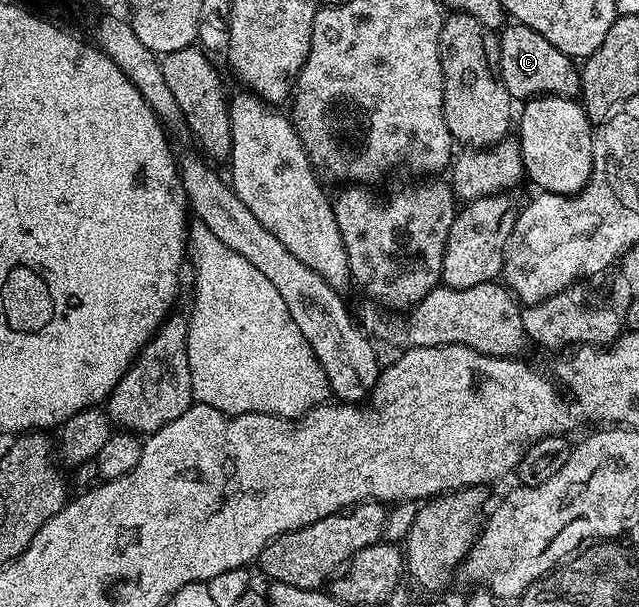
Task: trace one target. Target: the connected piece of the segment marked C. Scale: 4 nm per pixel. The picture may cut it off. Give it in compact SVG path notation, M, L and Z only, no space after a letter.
M509 23L500 30L499 40L501 43L501 78L510 97L528 99L542 95L571 98L578 96L579 69L574 58L563 55L559 47L551 47L551 43L547 43L547 39L539 35L539 31L531 31L531 27L526 25Z

